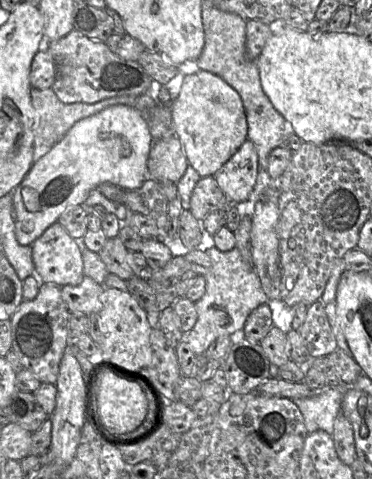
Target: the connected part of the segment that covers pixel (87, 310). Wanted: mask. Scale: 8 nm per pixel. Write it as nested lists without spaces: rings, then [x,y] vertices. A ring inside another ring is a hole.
[[[88,276],[78,285],[61,287],[63,299],[70,313],[98,314],[103,307],[105,287]]]

